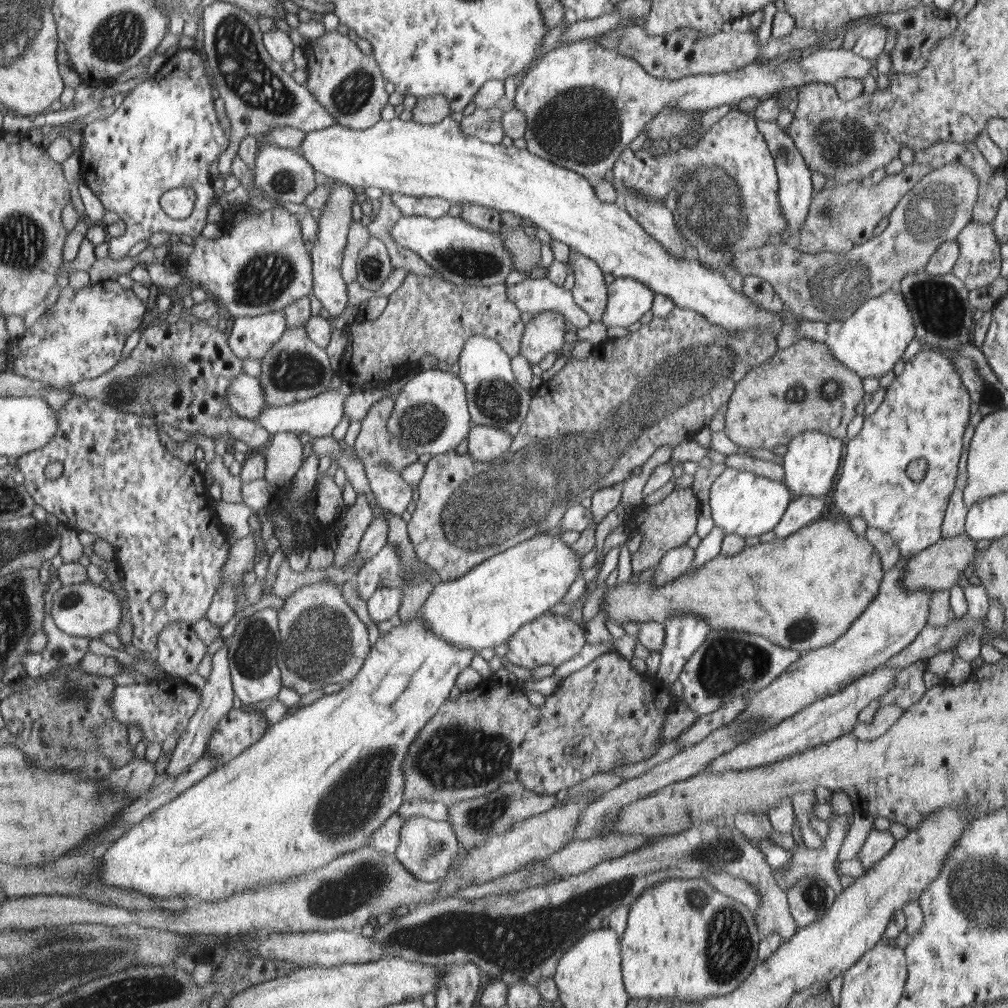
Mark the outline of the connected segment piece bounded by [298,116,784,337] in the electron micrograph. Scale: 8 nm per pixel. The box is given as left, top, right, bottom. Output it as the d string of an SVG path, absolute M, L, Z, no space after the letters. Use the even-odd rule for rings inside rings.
M396 116L390 120L382 119L366 130L354 130L334 124L306 133L298 151L313 166L318 176L336 179L353 188L361 190L376 186L384 191L408 196L444 198L456 204L470 202L530 220L548 232L552 239L564 242L570 249L574 248L576 253L590 258L603 274L612 274L614 278L634 278L633 280L650 288L652 293L670 298L675 307L700 312L710 324L718 324L728 332L746 332L758 328L772 330L772 334L777 337L782 330L784 322L781 311L770 311L748 296L738 294L730 288L730 279L724 273L716 272L702 261L681 260L671 256L627 209L620 208L616 203L601 201L596 195L592 180L531 153L528 149L518 149L515 145L505 146L502 143L492 144L475 136L468 136L463 132L462 124L456 122L452 116L440 121L440 124L422 124L414 119L406 121Z

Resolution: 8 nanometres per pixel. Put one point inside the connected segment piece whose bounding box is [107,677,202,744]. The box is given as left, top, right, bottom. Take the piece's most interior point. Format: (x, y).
(149, 705)

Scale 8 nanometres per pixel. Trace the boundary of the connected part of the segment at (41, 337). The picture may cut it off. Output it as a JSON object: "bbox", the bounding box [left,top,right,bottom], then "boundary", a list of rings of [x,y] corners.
{"bbox":[7,280,146,390],"boundary":[[[106,280],[91,285],[80,290],[69,286],[62,288],[58,300],[50,307],[50,313],[43,314],[21,338],[10,341],[7,369],[11,373],[40,380],[44,387],[61,390],[82,380],[103,376],[116,368],[126,336],[140,326],[146,306],[132,290],[125,290],[117,281]]]}

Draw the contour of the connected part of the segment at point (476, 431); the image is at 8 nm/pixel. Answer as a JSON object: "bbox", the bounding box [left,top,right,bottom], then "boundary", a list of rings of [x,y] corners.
{"bbox":[467,425,513,463],"boundary":[[[475,425],[471,427],[468,437],[467,453],[481,463],[500,460],[513,441],[512,434],[494,428],[494,426]]]}

